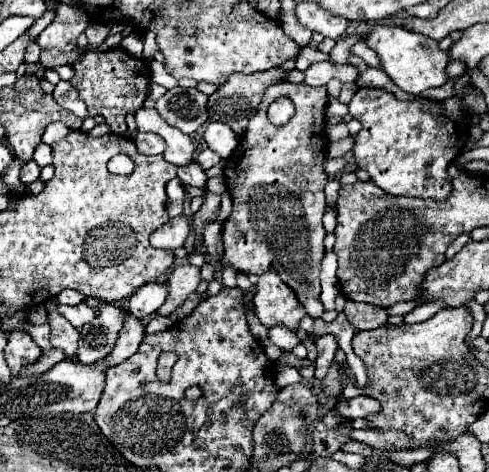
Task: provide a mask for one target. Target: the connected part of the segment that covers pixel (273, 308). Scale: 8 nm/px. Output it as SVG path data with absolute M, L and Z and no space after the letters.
M269 270L261 274L257 282L255 314L267 328L283 324L285 328L295 332L307 312L295 298L293 290L281 282L277 272Z

